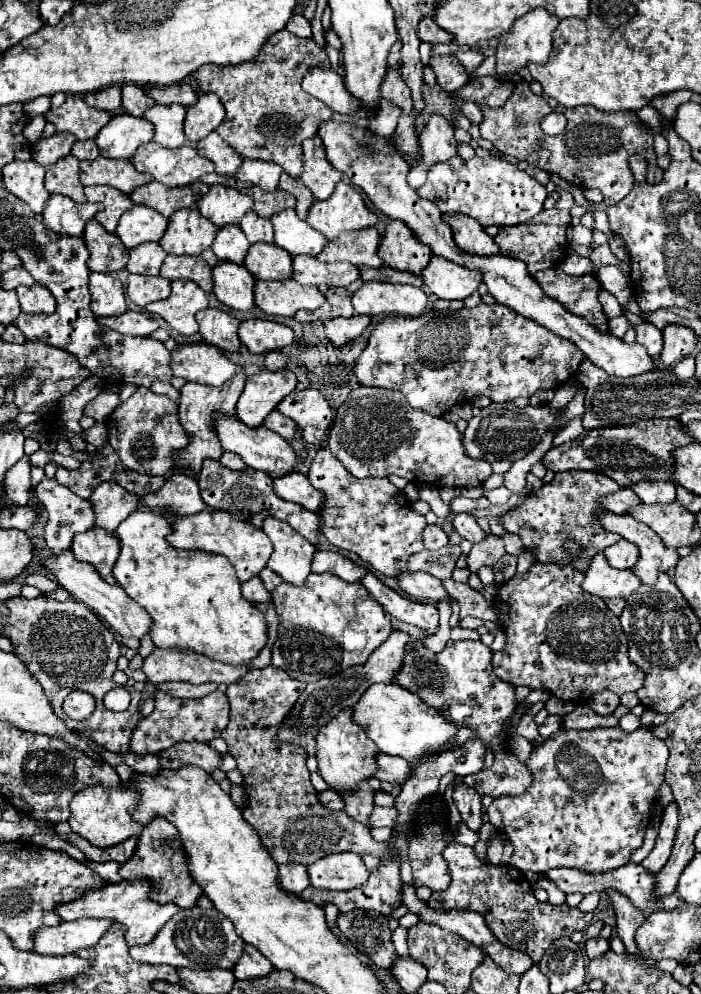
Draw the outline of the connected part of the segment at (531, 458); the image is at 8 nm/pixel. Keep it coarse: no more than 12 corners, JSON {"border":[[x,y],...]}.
{"border":[[546,434],[532,454],[514,462],[504,474],[510,492],[526,492],[526,472],[552,448]]}

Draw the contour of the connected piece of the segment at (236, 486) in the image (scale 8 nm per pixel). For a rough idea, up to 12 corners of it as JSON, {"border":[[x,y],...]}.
{"border":[[204,460],[202,500],[214,510],[252,516],[268,510],[312,544],[320,516],[272,492],[260,470]]}

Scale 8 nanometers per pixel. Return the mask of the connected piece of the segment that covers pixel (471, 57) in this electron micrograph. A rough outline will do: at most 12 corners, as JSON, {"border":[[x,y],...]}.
{"border":[[458,50],[454,56],[474,78],[474,70],[484,62],[484,54],[474,50]]}

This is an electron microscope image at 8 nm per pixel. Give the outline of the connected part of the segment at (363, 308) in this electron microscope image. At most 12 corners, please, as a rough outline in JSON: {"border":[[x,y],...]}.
{"border":[[364,282],[354,314],[420,316],[428,296],[410,284]]}

